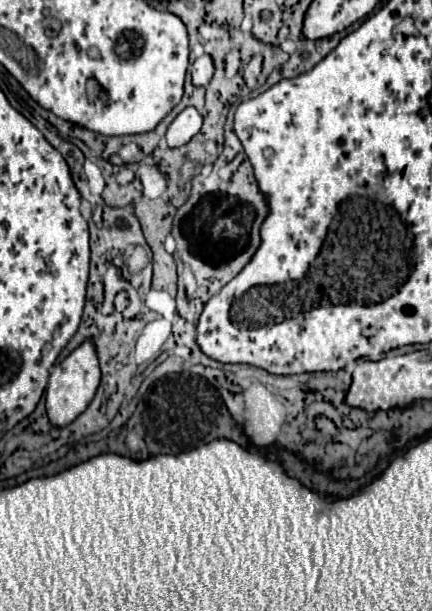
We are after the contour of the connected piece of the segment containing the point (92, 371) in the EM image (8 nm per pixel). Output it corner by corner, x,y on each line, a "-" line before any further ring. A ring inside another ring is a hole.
87,340
51,370
49,386
47,386
47,392
45,392
49,422
57,428
63,428
63,426
71,424
93,400
93,396
97,392
97,386
99,386
99,378
101,378
101,370
99,370
97,352
95,352
93,342

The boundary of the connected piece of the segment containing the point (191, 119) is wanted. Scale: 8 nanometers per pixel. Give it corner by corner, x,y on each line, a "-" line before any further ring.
185,108
167,128
165,132
165,140
171,148
177,148
177,146
183,146
185,142
189,142
195,134
199,134
201,130
201,124
203,124
203,118
201,114
195,110
195,108

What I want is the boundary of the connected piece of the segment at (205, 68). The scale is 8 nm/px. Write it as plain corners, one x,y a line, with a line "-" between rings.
203,54
199,56
193,66
191,66
191,80
193,80
193,86
207,86
211,76
213,76
213,60
211,56

